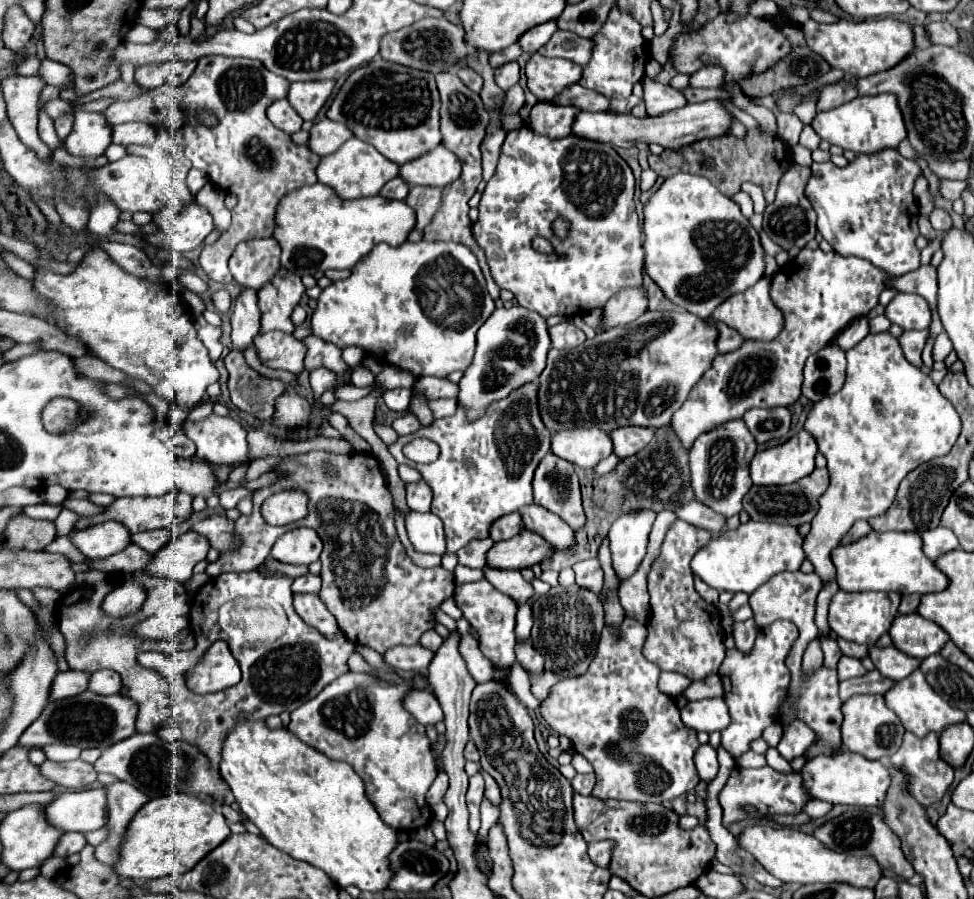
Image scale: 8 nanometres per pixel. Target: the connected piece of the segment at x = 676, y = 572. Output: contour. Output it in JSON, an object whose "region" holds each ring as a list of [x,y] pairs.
{"region":[[[683,520],[673,522],[671,528],[667,530],[661,552],[651,566],[651,572],[647,574],[649,596],[651,596],[651,618],[647,622],[647,640],[643,646],[643,656],[647,660],[659,664],[661,670],[675,670],[675,672],[689,676],[691,680],[701,680],[709,672],[717,672],[719,664],[725,658],[725,646],[723,646],[725,634],[721,628],[719,612],[713,610],[713,606],[709,608],[709,604],[697,594],[697,590],[693,588],[693,572],[689,568],[689,562],[695,556],[695,552],[701,546],[705,546],[705,542],[709,542],[709,540],[711,540],[711,532],[707,532],[703,528],[693,528],[691,524],[687,524]]]}

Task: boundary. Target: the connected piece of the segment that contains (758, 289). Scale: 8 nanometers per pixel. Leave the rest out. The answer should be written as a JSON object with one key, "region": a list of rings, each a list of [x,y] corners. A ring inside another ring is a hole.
{"region":[[[761,278],[755,284],[755,288],[749,288],[737,296],[729,296],[729,300],[725,300],[719,308],[715,308],[713,318],[735,328],[745,340],[775,340],[775,336],[779,336],[783,328],[783,312],[779,312],[779,308],[771,304],[769,288],[771,288],[771,280]]]}

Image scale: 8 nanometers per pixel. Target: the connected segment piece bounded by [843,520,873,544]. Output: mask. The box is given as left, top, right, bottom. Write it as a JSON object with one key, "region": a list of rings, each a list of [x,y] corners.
{"region":[[[859,520],[859,522],[855,522],[855,524],[853,524],[853,528],[847,532],[847,536],[843,538],[843,544],[851,544],[851,542],[855,542],[855,540],[859,540],[859,538],[867,536],[869,532],[873,532],[871,524],[869,524],[869,522]]]}

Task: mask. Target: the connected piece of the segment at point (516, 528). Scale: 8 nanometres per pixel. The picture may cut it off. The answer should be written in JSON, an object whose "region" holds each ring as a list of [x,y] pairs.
{"region":[[[513,512],[513,514],[501,516],[497,522],[493,522],[489,536],[491,536],[495,542],[499,542],[499,540],[509,540],[509,538],[517,536],[523,528],[525,528],[525,526],[523,526],[523,518],[519,516],[519,512]]]}

